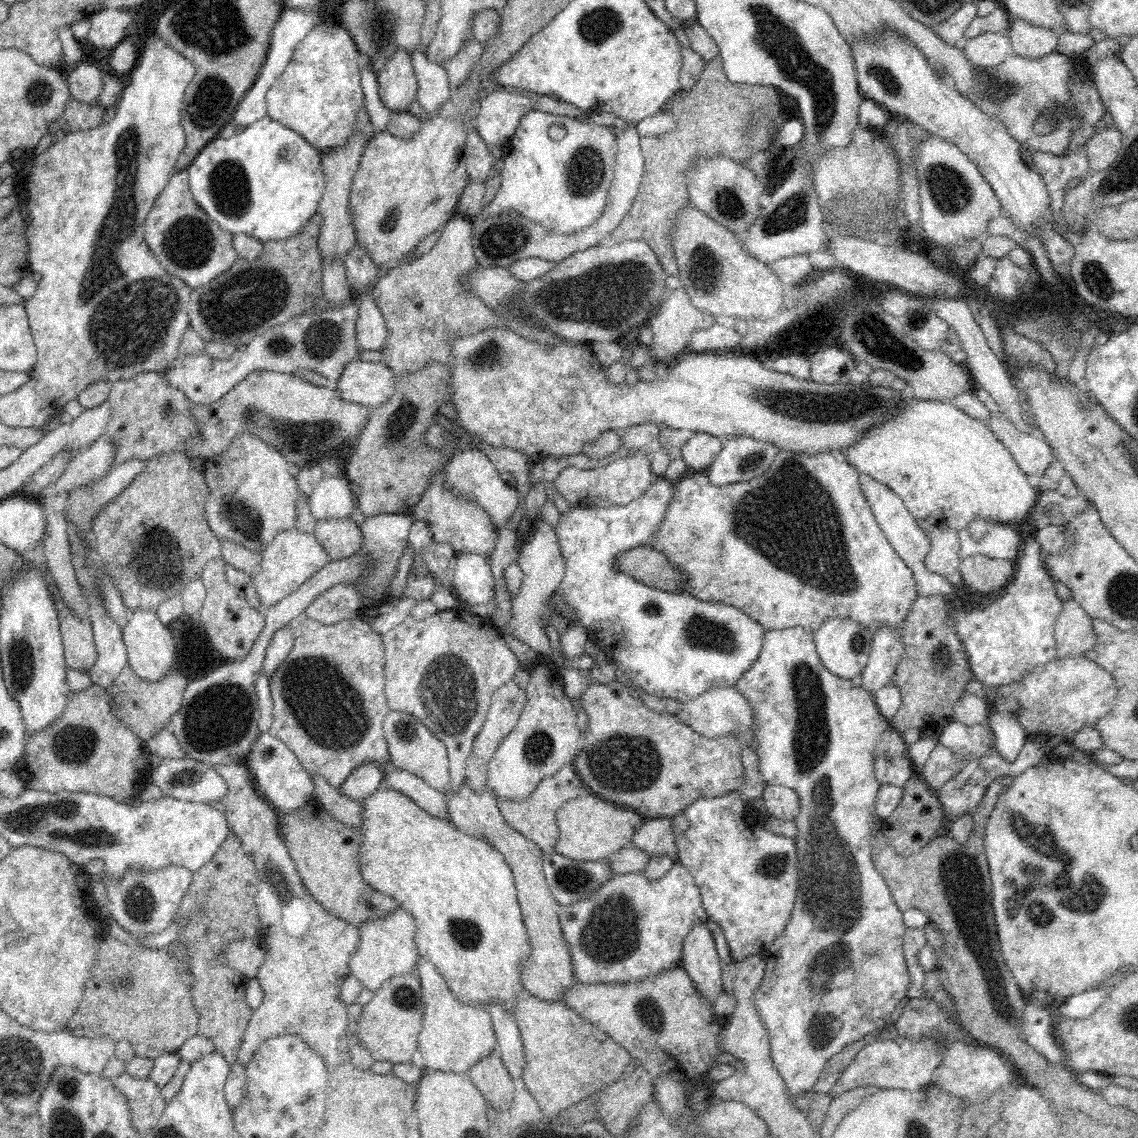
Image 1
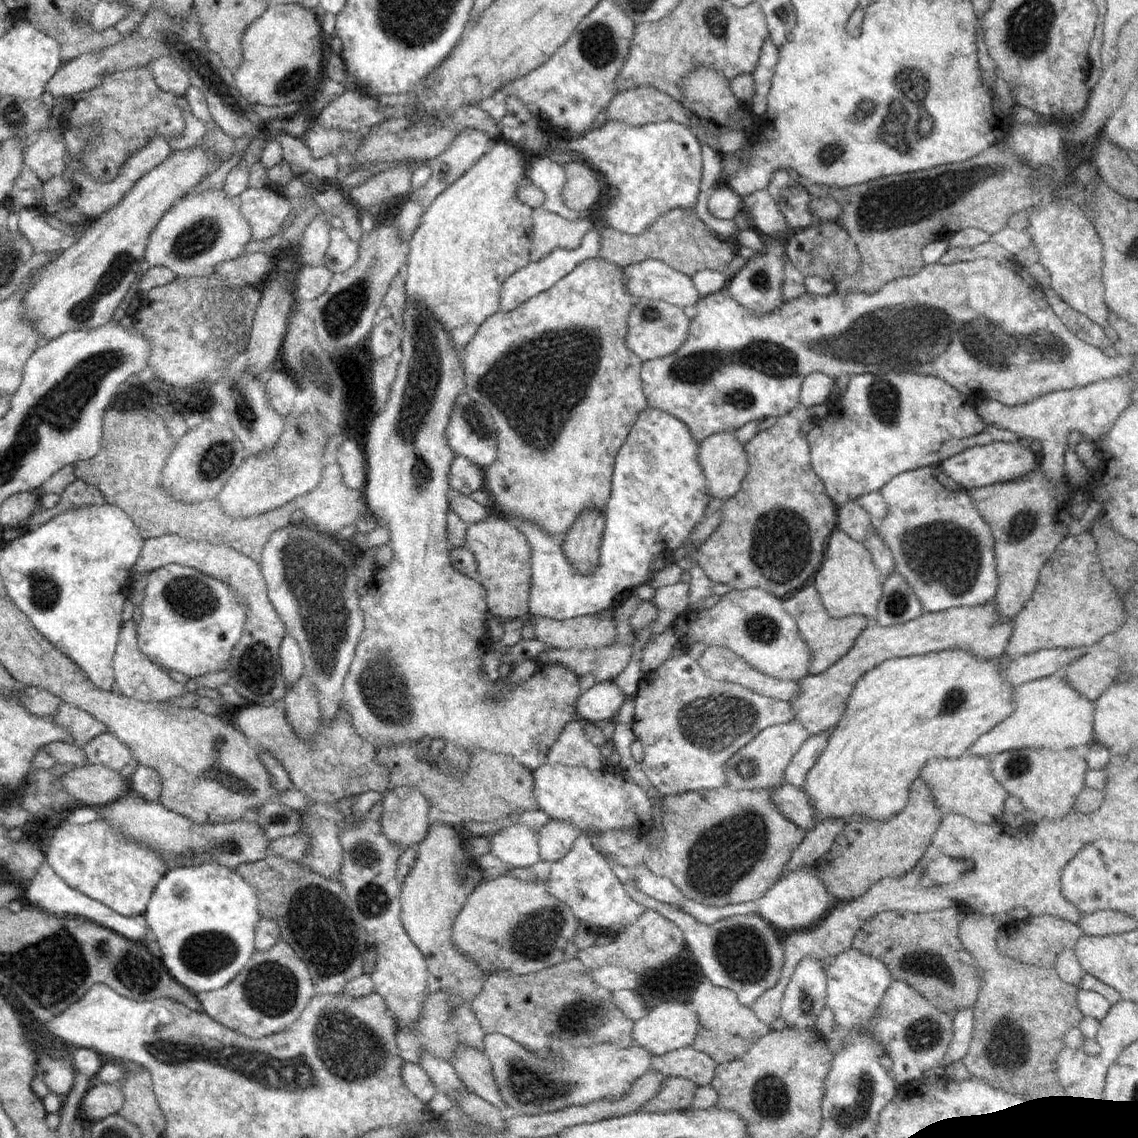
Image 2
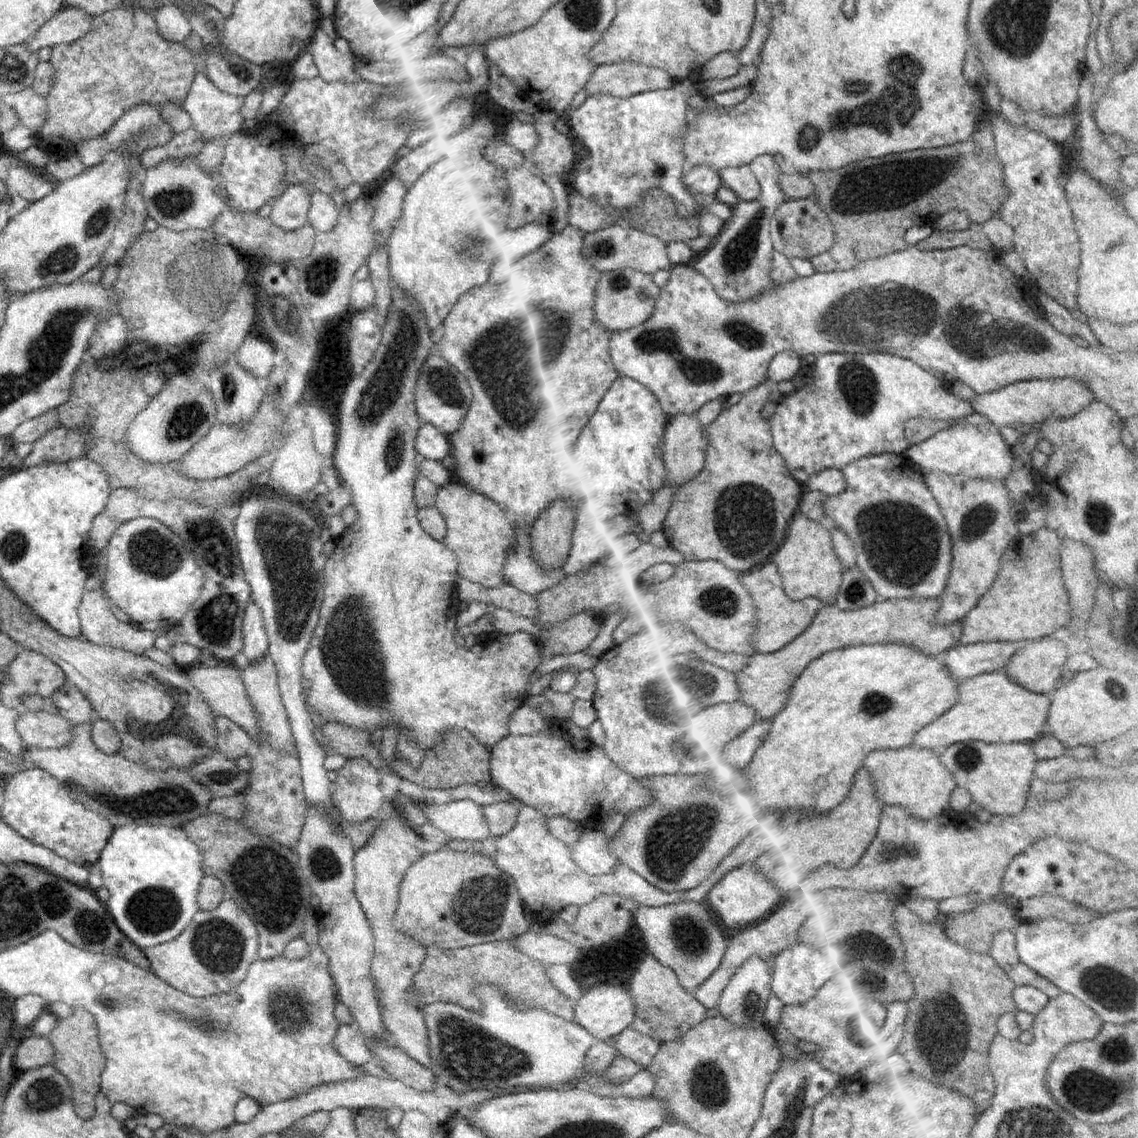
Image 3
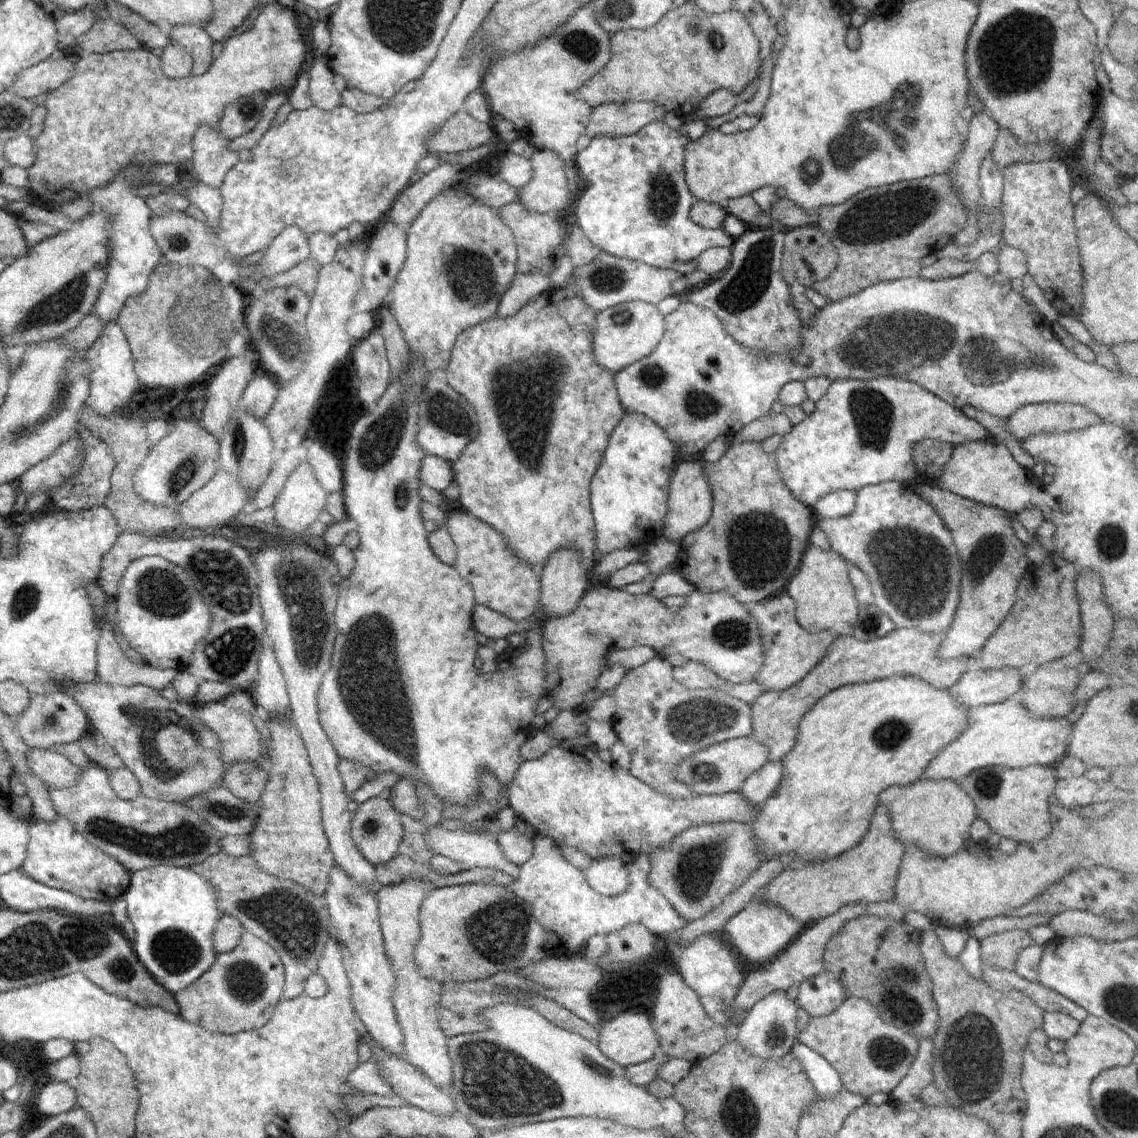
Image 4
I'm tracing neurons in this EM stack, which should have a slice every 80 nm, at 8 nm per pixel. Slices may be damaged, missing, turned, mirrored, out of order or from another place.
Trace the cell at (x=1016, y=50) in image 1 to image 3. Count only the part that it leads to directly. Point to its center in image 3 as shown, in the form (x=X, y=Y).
(x=32, y=108)

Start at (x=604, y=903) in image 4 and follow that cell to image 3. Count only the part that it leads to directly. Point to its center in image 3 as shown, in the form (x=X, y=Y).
(x=547, y=878)

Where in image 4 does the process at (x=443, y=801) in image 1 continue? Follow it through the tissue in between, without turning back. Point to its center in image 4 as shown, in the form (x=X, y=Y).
(x=763, y=784)

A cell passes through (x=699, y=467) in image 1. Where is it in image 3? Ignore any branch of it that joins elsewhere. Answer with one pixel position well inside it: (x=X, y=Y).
(x=431, y=444)

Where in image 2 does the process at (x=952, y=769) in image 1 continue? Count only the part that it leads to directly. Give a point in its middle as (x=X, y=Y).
(x=769, y=221)

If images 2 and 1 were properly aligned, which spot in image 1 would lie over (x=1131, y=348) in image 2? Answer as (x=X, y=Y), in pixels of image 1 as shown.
(x=817, y=1113)

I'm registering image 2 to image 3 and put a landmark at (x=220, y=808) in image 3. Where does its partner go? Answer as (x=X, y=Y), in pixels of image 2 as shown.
(x=265, y=852)

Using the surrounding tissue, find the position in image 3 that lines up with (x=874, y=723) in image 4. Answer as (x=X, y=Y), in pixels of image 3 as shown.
(x=849, y=695)

